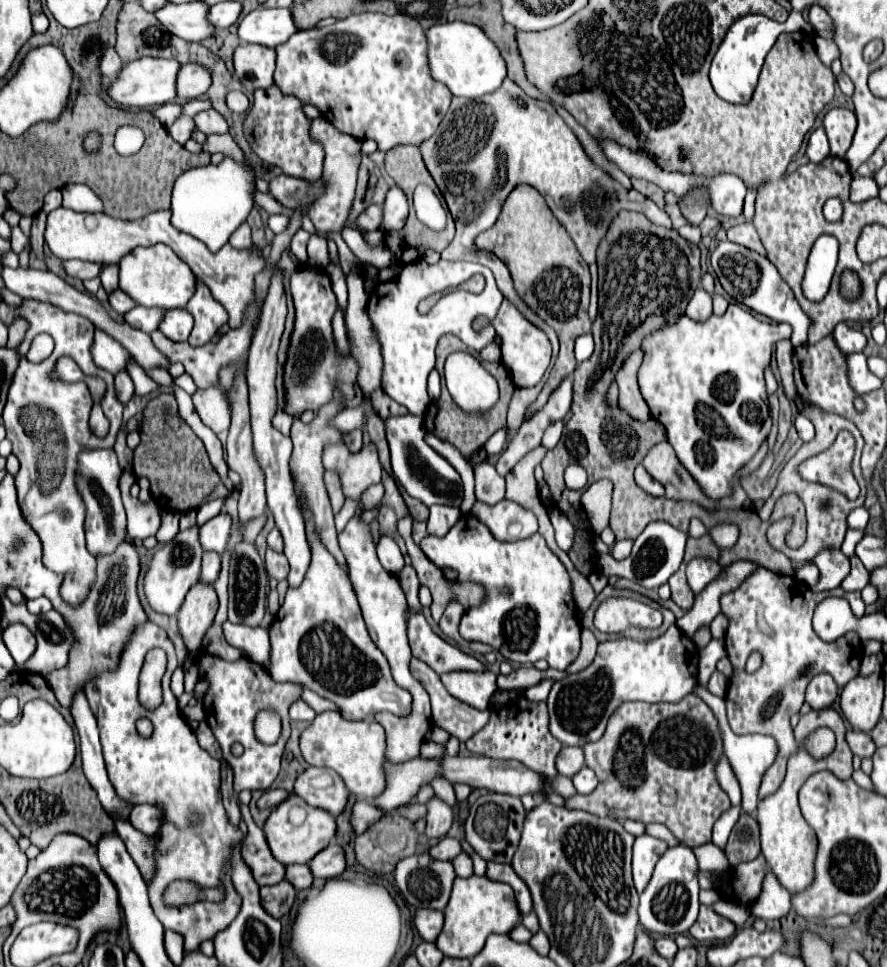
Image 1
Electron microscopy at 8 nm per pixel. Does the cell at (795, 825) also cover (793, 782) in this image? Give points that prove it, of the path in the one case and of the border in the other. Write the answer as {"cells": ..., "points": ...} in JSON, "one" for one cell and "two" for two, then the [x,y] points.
{"cells":"one","points":[[789,805]]}

